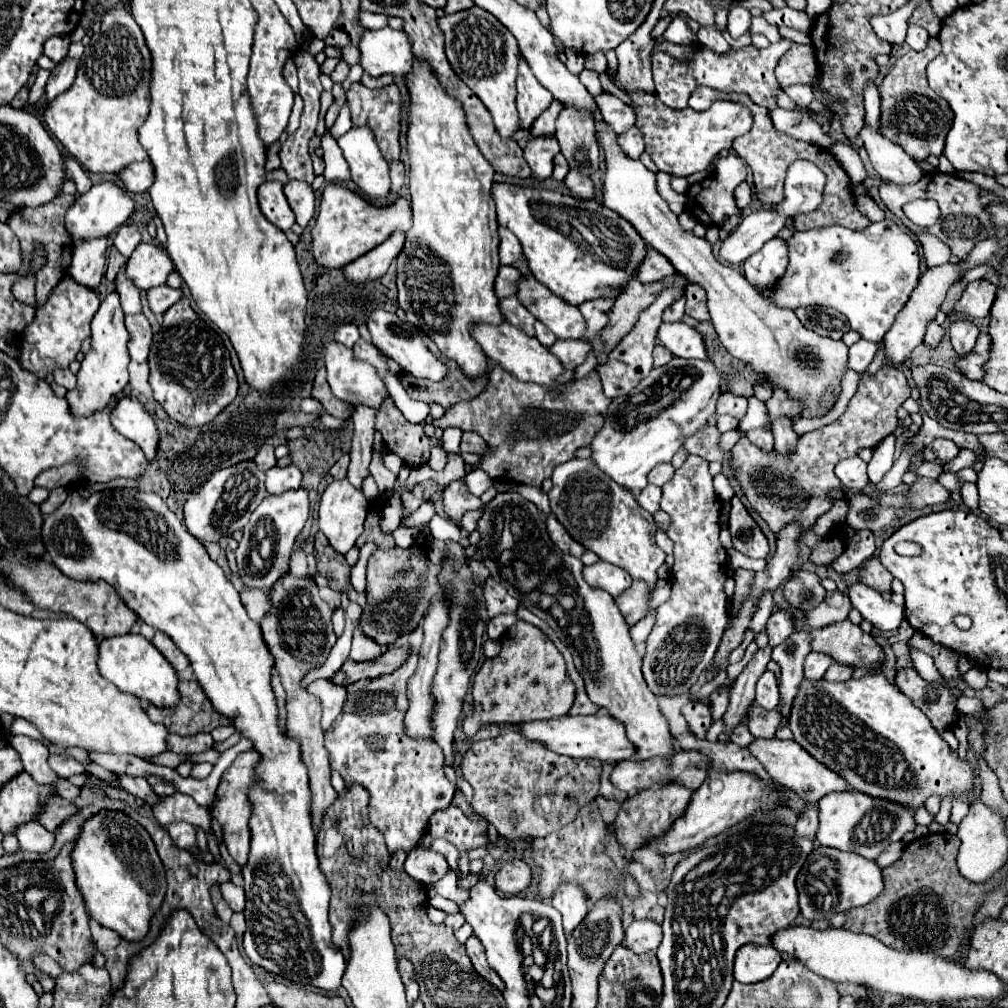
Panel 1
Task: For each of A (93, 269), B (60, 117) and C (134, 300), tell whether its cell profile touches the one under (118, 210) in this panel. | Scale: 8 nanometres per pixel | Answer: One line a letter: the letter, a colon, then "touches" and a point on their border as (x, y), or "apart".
A: touches (90, 240)
B: touches (126, 191)
C: apart

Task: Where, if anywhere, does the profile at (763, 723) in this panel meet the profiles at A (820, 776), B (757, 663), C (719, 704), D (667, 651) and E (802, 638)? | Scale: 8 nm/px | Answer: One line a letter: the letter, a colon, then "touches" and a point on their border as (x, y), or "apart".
A: touches (764, 738)
B: touches (748, 709)
C: apart
D: apart
E: touches (780, 716)

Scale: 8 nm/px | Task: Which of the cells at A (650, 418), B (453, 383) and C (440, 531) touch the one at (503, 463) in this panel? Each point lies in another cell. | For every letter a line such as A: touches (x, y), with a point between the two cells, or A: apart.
A: touches (602, 424)
B: touches (471, 398)
C: apart

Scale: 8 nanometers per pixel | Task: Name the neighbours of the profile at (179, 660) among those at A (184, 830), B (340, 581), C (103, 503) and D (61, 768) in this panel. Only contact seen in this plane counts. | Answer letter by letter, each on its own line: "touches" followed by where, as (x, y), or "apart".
A: apart
B: apart
C: touches (175, 644)
D: apart

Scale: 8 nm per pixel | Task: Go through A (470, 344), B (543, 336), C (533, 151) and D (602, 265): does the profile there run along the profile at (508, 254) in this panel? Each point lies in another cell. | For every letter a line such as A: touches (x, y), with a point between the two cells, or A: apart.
A: touches (498, 246)
B: apart
C: apart
D: touches (514, 234)

